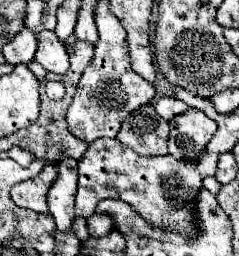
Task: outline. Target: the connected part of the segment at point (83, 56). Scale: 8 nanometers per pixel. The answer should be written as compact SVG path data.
M79 40L73 42L73 44L75 46L73 46L73 54L71 54L71 70L67 74L63 74L63 76L59 76L59 74L47 74L47 78L43 80L43 84L47 80L59 80L59 82L63 82L63 80L79 80L81 70L93 58L93 44L85 44L85 42L79 42Z

